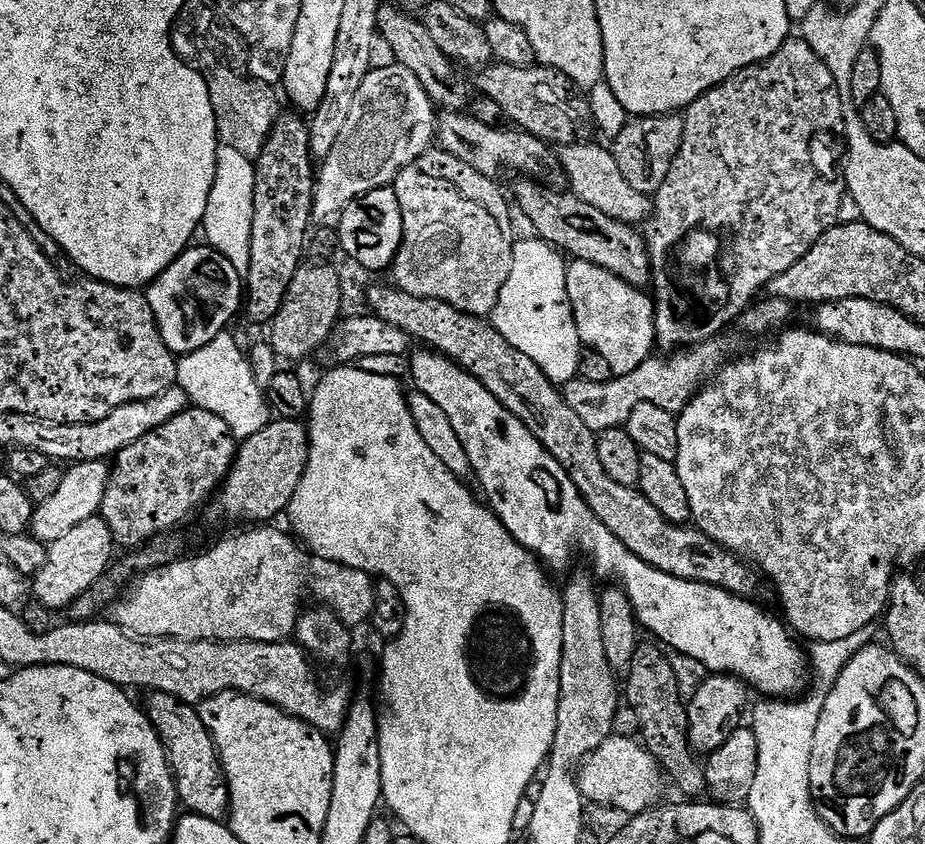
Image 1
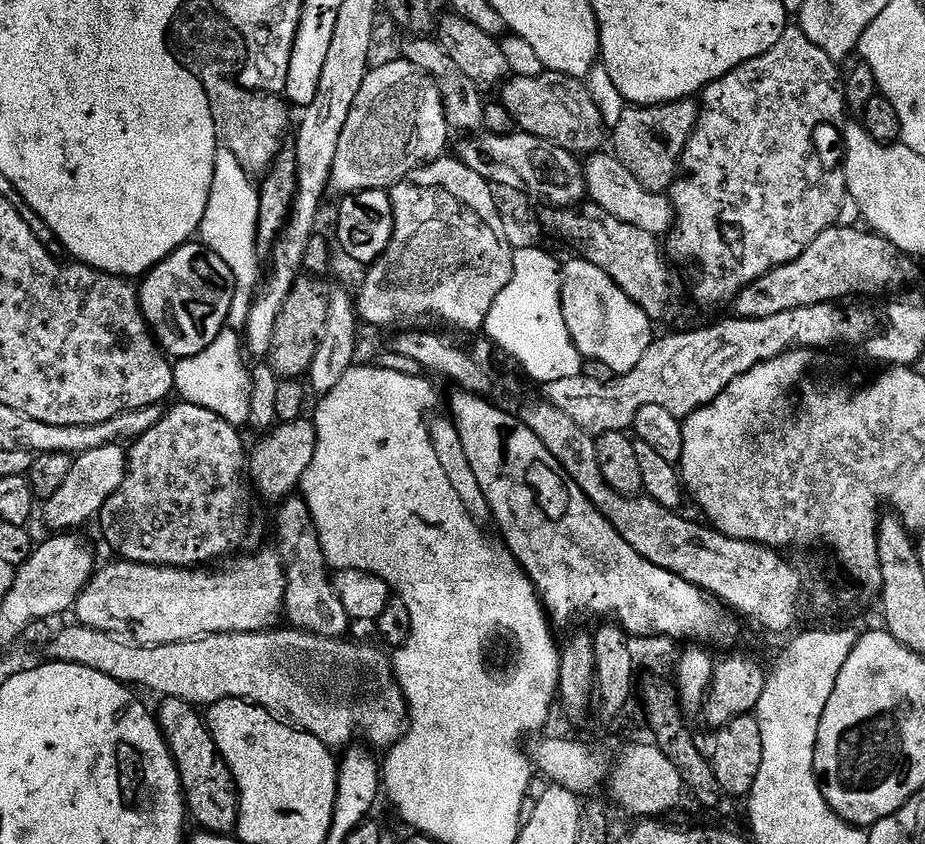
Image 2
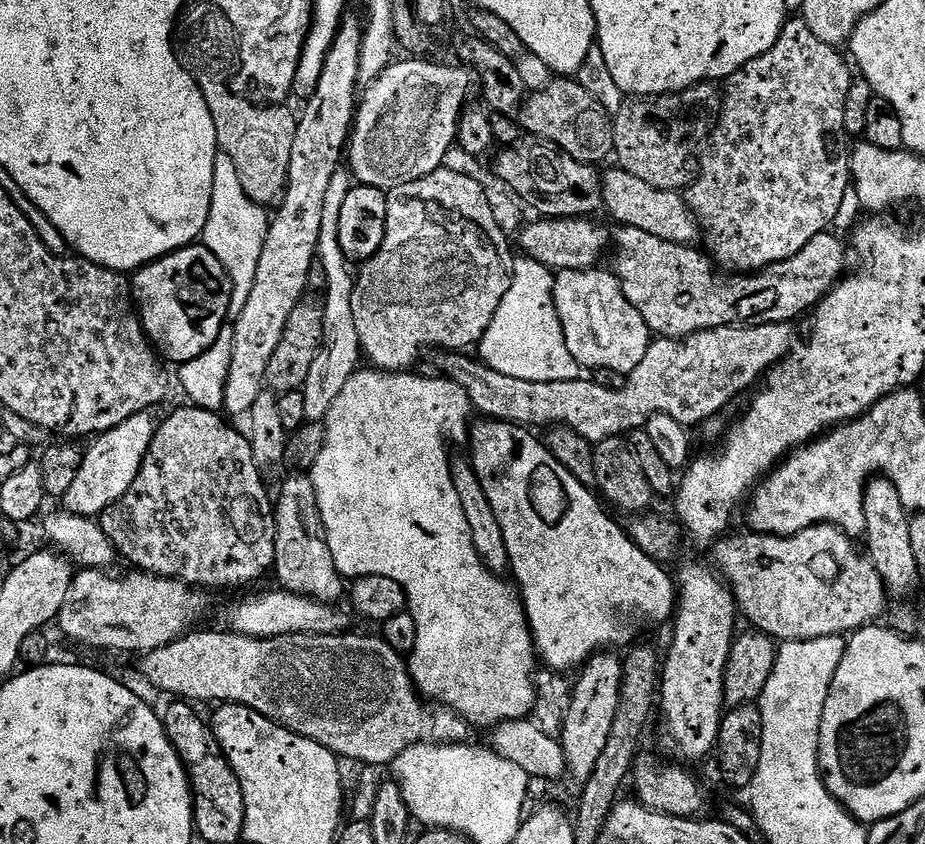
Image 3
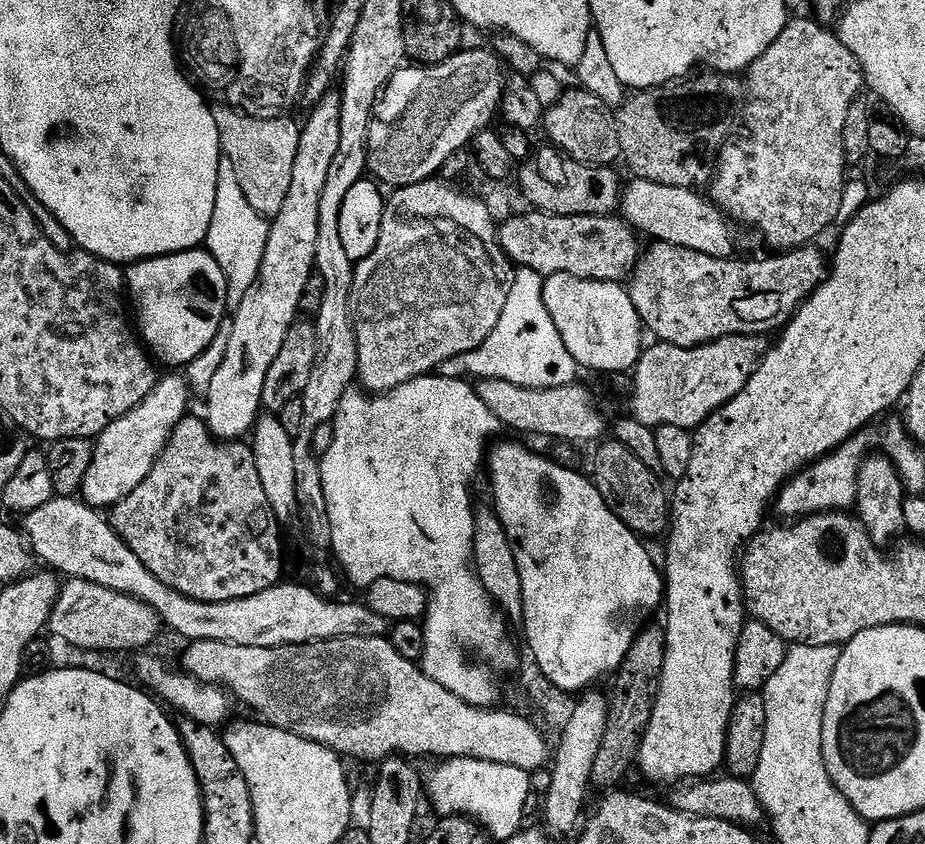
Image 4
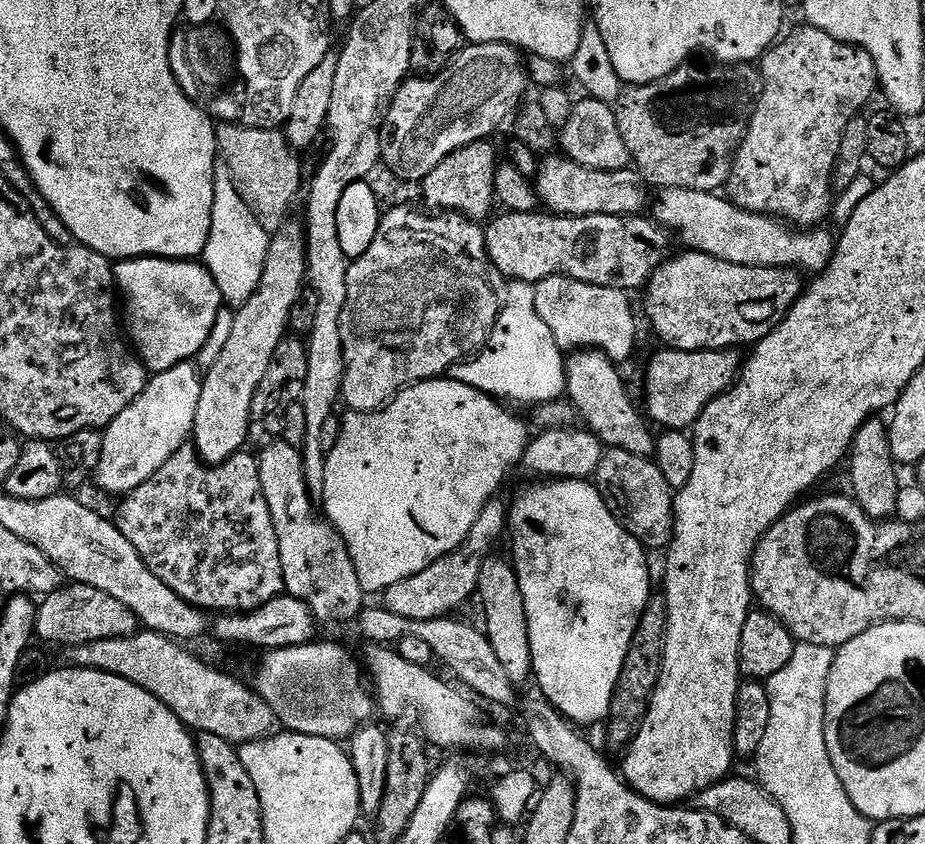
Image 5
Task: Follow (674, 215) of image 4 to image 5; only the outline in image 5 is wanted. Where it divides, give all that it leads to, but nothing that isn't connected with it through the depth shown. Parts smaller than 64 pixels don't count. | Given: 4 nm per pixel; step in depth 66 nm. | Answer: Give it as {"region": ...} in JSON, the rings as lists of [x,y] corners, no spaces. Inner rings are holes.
{"region":[[[665,188],[655,197],[650,212],[656,223],[661,224],[669,233],[680,235],[680,240],[693,252],[705,252],[714,258],[722,258],[722,262],[734,262],[738,266],[751,268],[786,268],[799,270],[801,273],[819,274],[832,261],[834,236],[823,232],[817,226],[811,230],[797,230],[779,219],[765,216],[763,212],[747,212],[733,204],[731,200],[715,192],[702,190],[686,190],[685,188]]]}

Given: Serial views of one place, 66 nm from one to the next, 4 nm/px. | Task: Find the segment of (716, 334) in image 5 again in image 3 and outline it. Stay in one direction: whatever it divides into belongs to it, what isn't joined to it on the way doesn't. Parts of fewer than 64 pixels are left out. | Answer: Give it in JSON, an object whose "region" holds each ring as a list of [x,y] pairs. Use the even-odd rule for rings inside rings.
{"region":[[[617,227],[614,232],[614,252],[616,248],[616,268],[614,267],[614,275],[620,281],[620,287],[624,289],[626,298],[630,302],[630,306],[634,306],[634,310],[638,310],[638,314],[642,314],[642,318],[646,322],[649,333],[653,337],[663,338],[665,340],[685,340],[687,336],[693,336],[699,332],[706,330],[714,330],[715,328],[734,328],[737,326],[747,326],[749,324],[787,324],[796,322],[796,319],[803,314],[804,311],[815,309],[816,305],[840,283],[845,275],[848,260],[850,264],[850,252],[839,235],[833,234],[831,231],[818,234],[818,238],[810,238],[810,242],[798,254],[794,254],[794,258],[783,260],[777,264],[772,264],[769,268],[764,268],[760,272],[749,272],[747,274],[728,274],[718,270],[717,265],[703,251],[700,252],[696,246],[686,244],[675,244],[674,242],[666,242],[662,238],[654,238],[654,234],[646,234],[642,230],[634,230],[633,228]]]}

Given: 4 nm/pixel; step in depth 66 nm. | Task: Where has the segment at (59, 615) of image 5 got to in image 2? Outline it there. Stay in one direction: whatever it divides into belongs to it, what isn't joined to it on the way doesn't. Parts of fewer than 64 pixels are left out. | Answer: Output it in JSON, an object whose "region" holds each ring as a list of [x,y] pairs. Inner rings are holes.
{"region":[[[257,550],[244,554],[229,559],[223,566],[154,568],[151,564],[116,562],[113,568],[101,567],[76,599],[75,623],[98,632],[111,632],[114,636],[127,638],[149,648],[187,640],[203,640],[218,632],[266,632],[275,629],[281,623],[279,620],[282,620],[287,586],[284,562],[280,559],[279,551],[268,551]]]}

